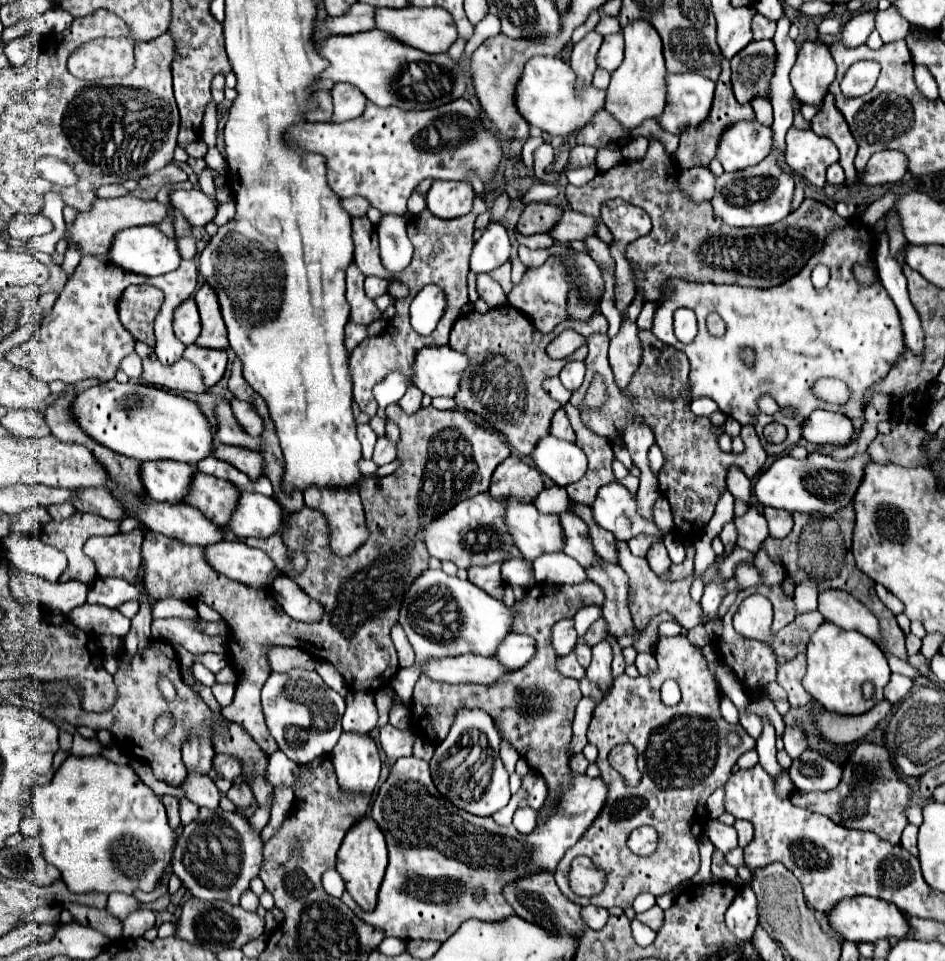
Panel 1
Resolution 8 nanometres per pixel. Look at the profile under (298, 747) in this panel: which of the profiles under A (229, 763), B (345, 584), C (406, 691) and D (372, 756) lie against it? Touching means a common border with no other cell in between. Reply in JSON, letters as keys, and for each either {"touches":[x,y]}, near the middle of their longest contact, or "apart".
{"A":"apart","B":{"touches":[264,715]},"C":"apart","D":{"touches":[336,743]}}

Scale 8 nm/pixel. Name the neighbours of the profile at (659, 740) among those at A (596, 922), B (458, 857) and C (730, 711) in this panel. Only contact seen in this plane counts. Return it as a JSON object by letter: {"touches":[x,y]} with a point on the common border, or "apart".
{"A":{"touches":[594,905]},"B":{"touches":[589,826]},"C":{"touches":[722,715]}}

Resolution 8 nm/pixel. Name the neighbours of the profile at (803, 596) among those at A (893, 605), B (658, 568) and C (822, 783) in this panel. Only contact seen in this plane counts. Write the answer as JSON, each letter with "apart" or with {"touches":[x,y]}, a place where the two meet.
{"A":"apart","B":"apart","C":"apart"}

